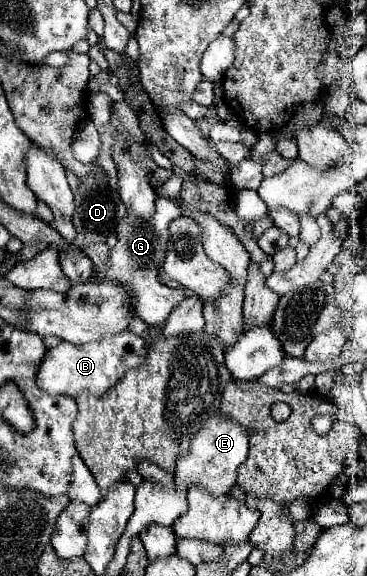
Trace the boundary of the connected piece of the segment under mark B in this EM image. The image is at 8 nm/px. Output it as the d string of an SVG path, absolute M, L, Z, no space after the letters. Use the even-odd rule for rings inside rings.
M132 331L106 335L104 339L86 345L72 345L68 341L62 341L58 347L48 349L38 369L36 383L42 391L50 395L76 397L78 393L86 391L96 397L102 397L104 391L110 391L126 371L140 367L144 361L146 361L146 341Z

